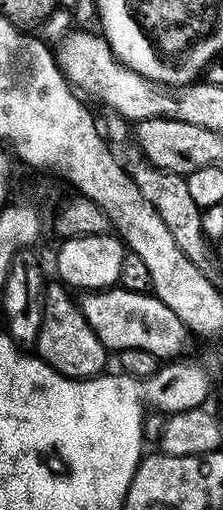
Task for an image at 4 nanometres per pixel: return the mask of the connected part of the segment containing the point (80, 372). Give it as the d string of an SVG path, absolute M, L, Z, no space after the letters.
M57 285L45 287L44 290L46 316L42 321L42 331L38 334L36 343L37 357L47 362L52 369L60 372L65 378L79 380L97 378L105 371L102 369L105 368L106 357L108 357L106 346L89 326L75 295L65 285Z

